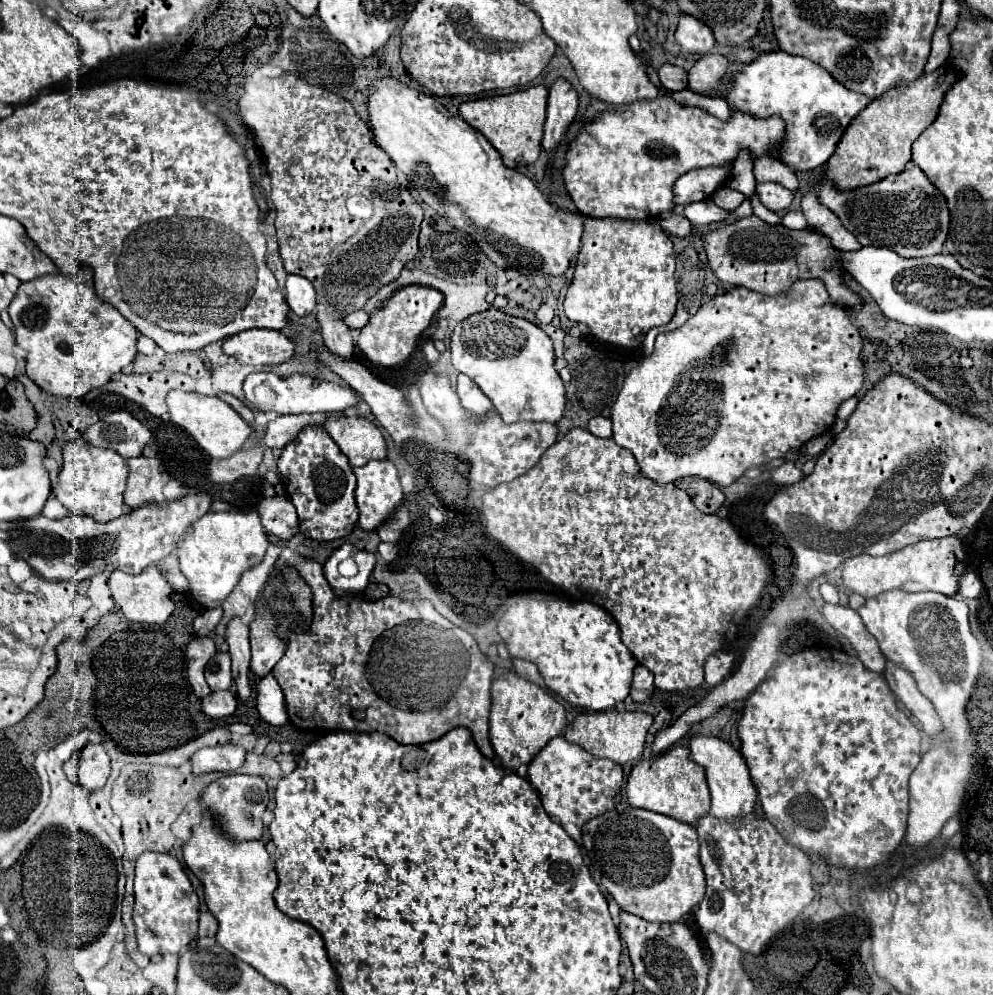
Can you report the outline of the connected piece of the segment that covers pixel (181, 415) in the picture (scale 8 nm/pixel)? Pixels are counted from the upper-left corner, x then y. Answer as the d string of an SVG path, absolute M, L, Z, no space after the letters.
M171 390L171 394L167 394L167 406L169 406L171 420L179 428L185 428L197 440L197 444L213 458L233 456L251 434L251 426L227 402L223 402L217 396Z

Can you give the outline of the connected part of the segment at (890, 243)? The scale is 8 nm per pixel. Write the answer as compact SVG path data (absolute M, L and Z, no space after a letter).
M909 166L901 174L887 176L881 182L861 186L861 188L849 188L849 190L839 190L823 174L821 176L807 176L805 180L809 184L817 186L819 202L839 216L843 226L859 240L861 246L885 246L893 252L899 252L899 256L903 256L903 258L923 258L923 256L933 256L933 254L943 252L943 244L945 244L947 232L949 232L947 202L945 202L943 194L923 176L925 174L917 166Z

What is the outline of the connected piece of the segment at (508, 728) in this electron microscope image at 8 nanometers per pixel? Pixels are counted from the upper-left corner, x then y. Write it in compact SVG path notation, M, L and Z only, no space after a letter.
M507 670L493 680L491 698L493 704L491 704L491 718L489 718L489 736L491 736L495 756L503 768L517 770L519 766L527 766L535 758L535 754L539 754L539 750L543 750L543 746L547 746L547 742L559 736L567 726L563 704L559 704L551 692L543 690L541 686L537 686L527 678L517 676L513 670Z

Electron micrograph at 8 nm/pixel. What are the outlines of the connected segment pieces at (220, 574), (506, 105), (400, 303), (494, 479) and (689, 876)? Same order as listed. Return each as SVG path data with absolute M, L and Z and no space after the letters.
M253 510L207 512L191 524L191 532L185 534L177 548L177 556L183 574L191 584L191 594L201 606L215 608L231 594L239 582L239 576L263 560L267 546L267 534L261 526L259 514Z
M539 84L505 96L469 100L459 106L459 116L467 120L473 128L477 128L499 150L507 168L527 166L527 164L533 164L541 152L547 94L549 90Z
M417 284L399 288L391 298L381 302L381 306L375 310L375 314L371 314L369 324L359 332L355 346L373 364L381 364L381 366L403 364L411 356L411 352L415 350L417 338L431 324L431 320L439 312L441 304L443 304L443 294L435 288L417 286Z
M425 372L419 382L421 396L425 408L439 418L447 428L451 436L449 452L465 458L471 464L471 480L485 486L485 488L495 488L497 484L511 482L525 474L529 468L533 468L543 452L557 442L557 424L547 424L547 422L515 422L507 424L499 418L499 414L487 416L483 422L475 422L473 414L461 408L459 398L455 388L451 386L451 378L447 374L435 374L435 372Z
M627 806L621 812L607 810L607 814L599 814L599 818L587 822L581 834L587 860L591 860L593 866L593 854L595 854L595 868L601 872L601 886L609 896L615 898L621 910L637 914L639 918L645 918L649 922L677 922L681 916L689 914L703 900L705 874L697 856L699 844L695 826L683 824L665 814Z

